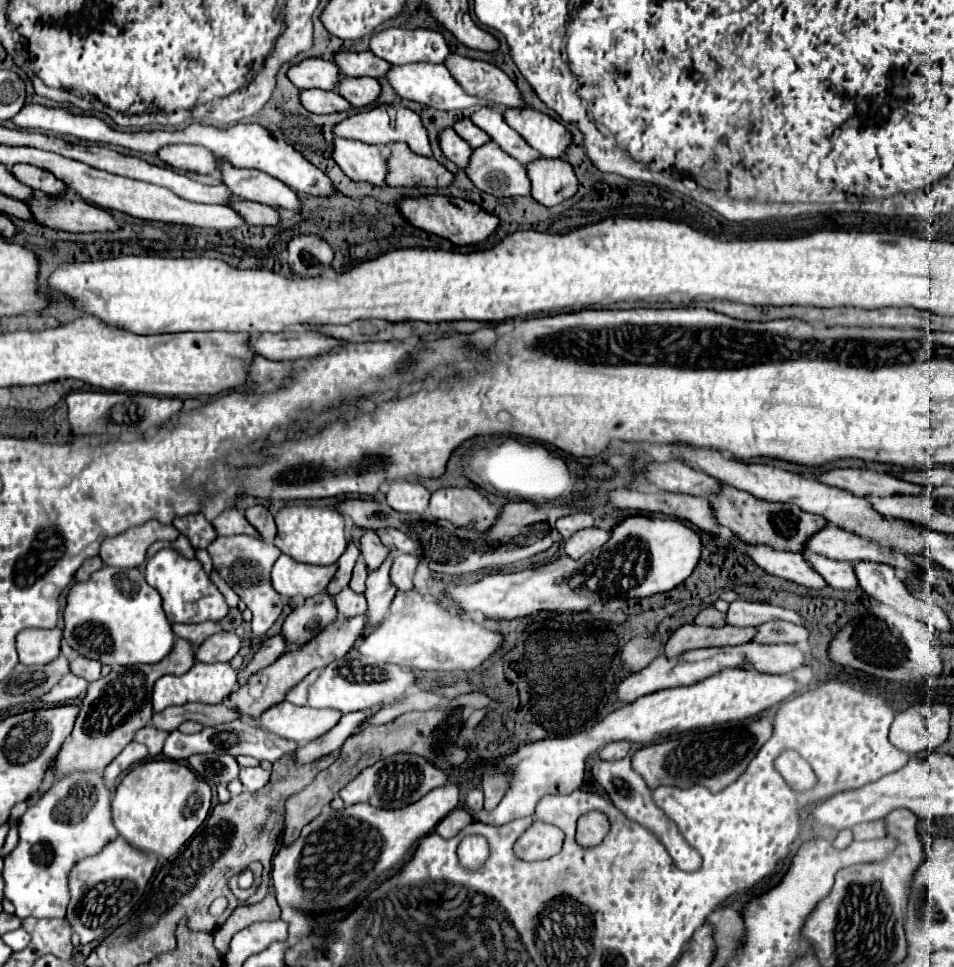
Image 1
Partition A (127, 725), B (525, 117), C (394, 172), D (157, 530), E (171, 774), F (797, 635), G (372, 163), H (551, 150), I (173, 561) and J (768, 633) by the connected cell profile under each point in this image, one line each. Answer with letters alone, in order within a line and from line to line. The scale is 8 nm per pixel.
A
B H
C
D
E
F J
G
I

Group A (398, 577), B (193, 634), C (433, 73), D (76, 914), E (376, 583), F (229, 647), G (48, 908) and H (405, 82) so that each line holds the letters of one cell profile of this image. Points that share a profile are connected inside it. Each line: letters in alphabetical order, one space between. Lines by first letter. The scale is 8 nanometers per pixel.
A
B
C H
D
E
F
G

